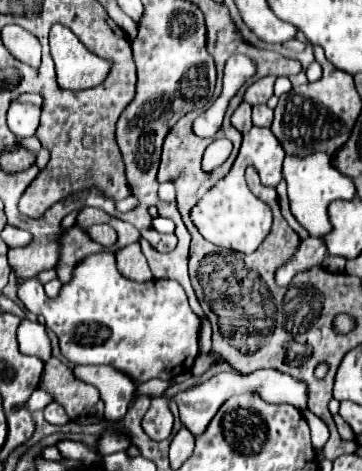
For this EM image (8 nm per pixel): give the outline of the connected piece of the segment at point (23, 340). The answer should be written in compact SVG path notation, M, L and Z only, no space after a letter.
M23 320L17 330L17 336L19 336L19 350L23 354L37 356L43 362L47 362L51 358L51 340L49 340L43 324Z

